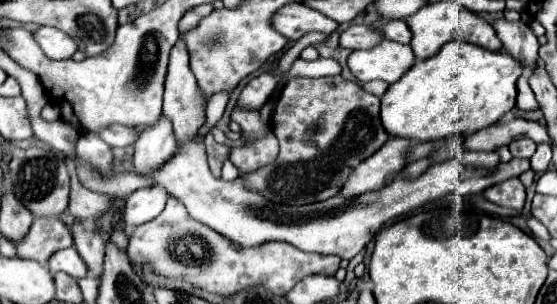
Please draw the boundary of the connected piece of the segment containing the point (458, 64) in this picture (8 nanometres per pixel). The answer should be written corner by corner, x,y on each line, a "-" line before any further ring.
452,40
448,44
444,44
444,48
432,56
432,58
426,58
426,60
420,60
416,62
398,82
390,84
388,90
384,92
382,96
382,108
380,108
380,120
384,124
384,130
394,136
394,138
408,138
408,140
414,140
414,142
432,142
432,140
444,140
444,138
452,138
454,134
472,134
472,132
478,132
482,128
488,128
492,124
496,124
508,110
514,108
516,104
516,80
518,76
522,74
522,64
518,60
514,60
512,56
508,56
506,52
488,52
480,46
474,46
474,44
468,44
468,42
460,42
460,40

